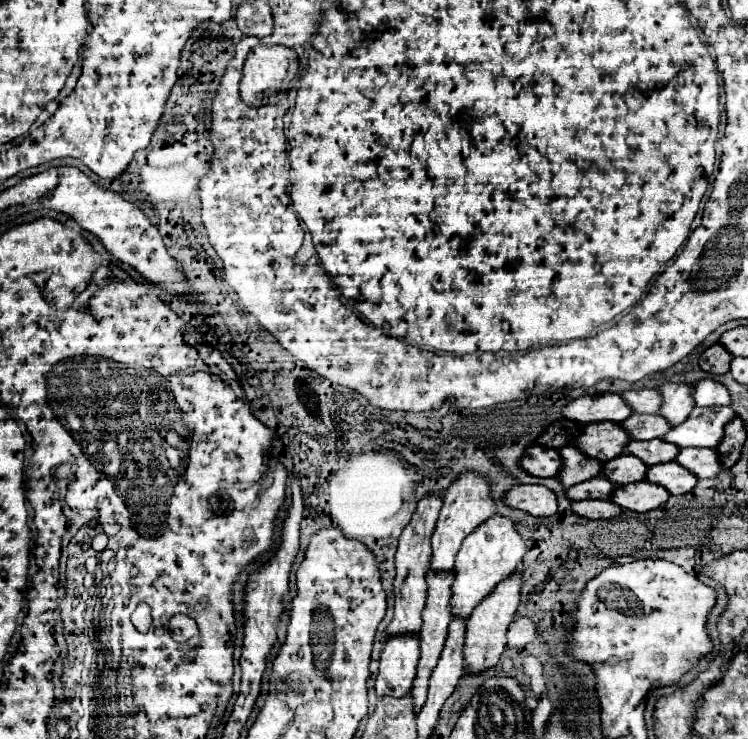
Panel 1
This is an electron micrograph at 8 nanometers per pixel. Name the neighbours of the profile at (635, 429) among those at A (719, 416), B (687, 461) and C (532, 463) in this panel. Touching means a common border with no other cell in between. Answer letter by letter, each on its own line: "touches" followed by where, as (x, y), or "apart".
A: touches (667, 432)
B: apart
C: apart

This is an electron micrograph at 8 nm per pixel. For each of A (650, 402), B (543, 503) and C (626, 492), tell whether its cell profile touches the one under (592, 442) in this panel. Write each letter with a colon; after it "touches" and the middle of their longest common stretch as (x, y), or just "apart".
A: apart
B: apart
C: apart

